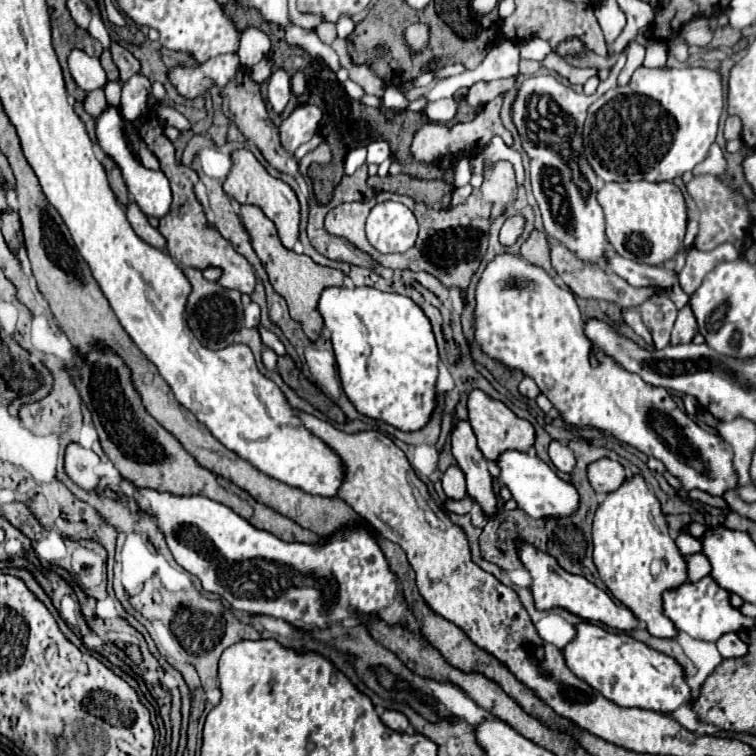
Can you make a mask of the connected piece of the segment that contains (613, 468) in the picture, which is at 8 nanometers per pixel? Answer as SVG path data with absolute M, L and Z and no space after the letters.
M599 459L587 465L587 479L595 493L611 493L615 491L623 481L627 473L619 461L613 459Z

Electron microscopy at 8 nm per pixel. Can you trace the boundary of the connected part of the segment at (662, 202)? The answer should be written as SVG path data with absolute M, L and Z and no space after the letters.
M627 181L627 183L605 183L597 195L597 201L605 213L607 239L615 253L645 265L663 265L675 259L683 247L687 229L687 205L677 185Z

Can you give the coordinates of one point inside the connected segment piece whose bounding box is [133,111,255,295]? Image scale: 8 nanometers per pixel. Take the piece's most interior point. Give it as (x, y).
(190, 242)

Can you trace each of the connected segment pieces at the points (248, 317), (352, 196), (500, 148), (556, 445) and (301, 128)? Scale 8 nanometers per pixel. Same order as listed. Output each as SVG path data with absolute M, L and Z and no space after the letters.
M249 303L245 307L245 327L257 327L259 325L259 305Z
M367 165L359 167L359 169L355 171L355 175L343 177L341 183L337 185L335 195L333 195L331 203L327 205L327 209L333 209L333 207L337 207L337 205L341 205L341 203L351 203L351 201L371 201L373 197L377 197L377 191L371 189L371 187L367 185L367 177L369 177Z
M493 137L488 145L482 149L482 155L484 159L484 169L487 169L489 165L503 159L512 162L516 172L516 181L518 185L522 186L524 184L525 172L521 154L507 147L500 137Z
M559 441L549 443L549 459L563 473L571 473L573 467L575 467L573 451L565 443L559 443Z
M305 103L297 107L279 127L281 145L293 153L299 145L307 143L313 137L313 133L319 131L319 121L321 121L321 111L317 105Z

